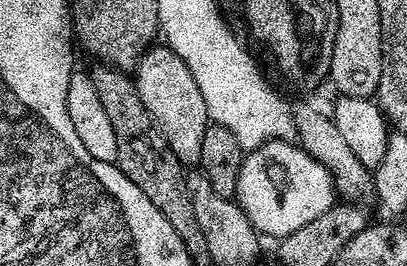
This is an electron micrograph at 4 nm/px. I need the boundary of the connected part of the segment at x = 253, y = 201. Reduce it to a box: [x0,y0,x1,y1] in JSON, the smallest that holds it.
[235,138,338,238]

